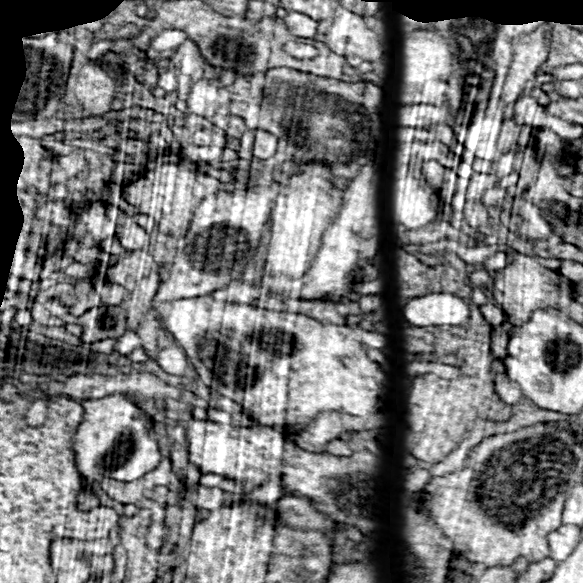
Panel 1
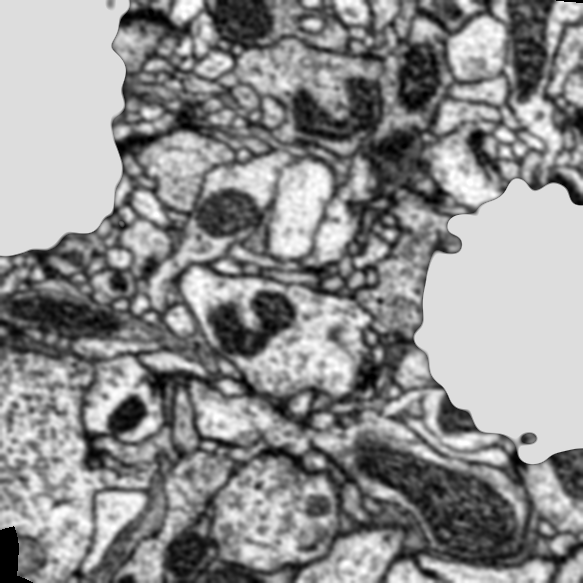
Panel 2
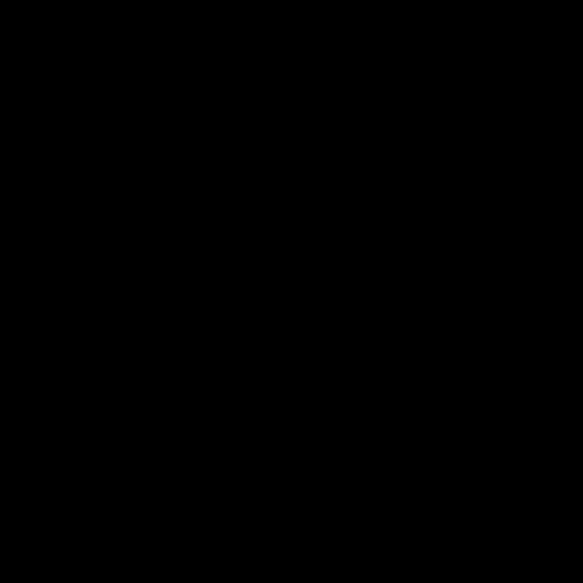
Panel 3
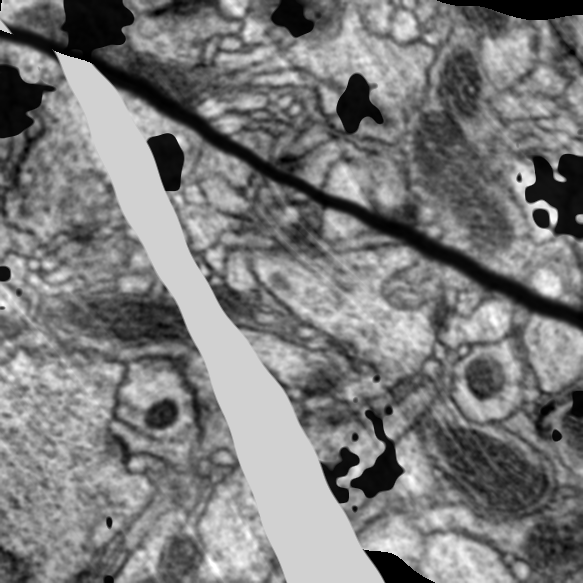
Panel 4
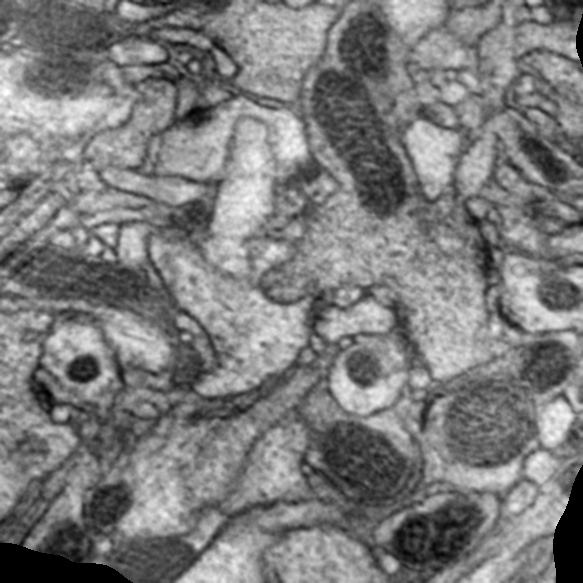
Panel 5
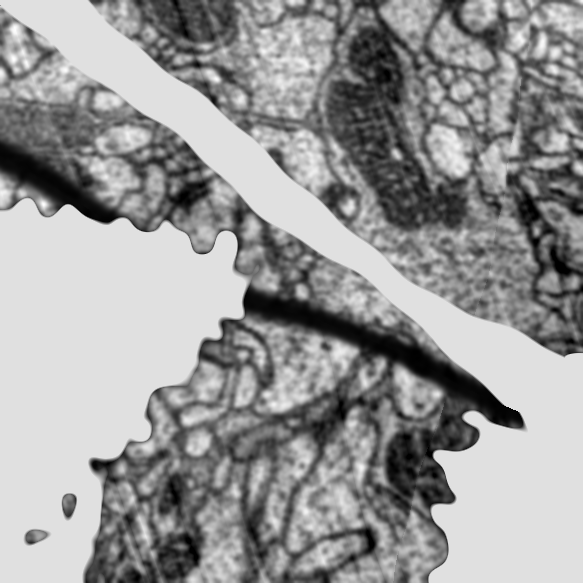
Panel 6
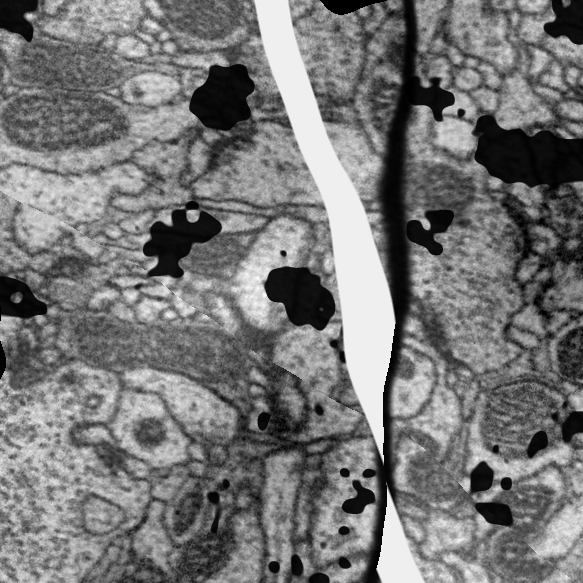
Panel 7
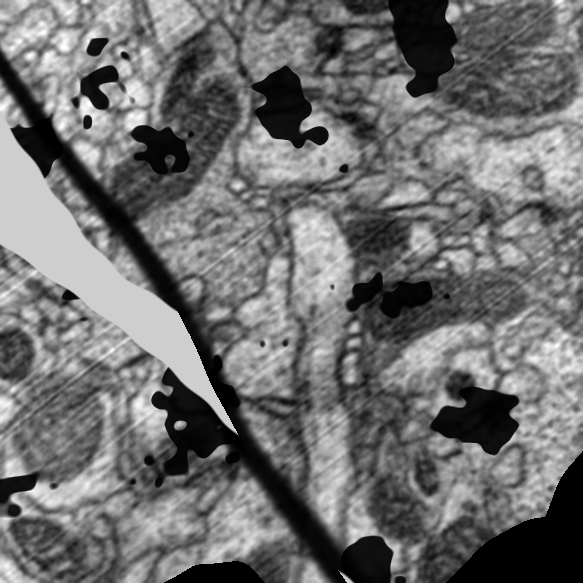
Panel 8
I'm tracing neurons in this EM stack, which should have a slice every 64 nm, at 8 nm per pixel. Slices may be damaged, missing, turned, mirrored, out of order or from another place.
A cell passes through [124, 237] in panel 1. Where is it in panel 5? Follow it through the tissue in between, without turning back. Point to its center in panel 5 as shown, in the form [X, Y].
[168, 191]

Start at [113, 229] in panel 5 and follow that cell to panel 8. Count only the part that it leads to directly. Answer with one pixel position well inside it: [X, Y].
[461, 241]

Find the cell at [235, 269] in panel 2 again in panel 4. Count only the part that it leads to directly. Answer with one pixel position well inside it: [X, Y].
[231, 240]

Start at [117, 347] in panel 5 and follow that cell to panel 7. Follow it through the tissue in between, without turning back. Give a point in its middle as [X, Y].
[198, 409]

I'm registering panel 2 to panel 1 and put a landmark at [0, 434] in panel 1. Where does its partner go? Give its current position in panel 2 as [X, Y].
[12, 390]

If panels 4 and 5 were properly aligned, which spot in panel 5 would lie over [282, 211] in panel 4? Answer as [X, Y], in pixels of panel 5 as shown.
[178, 189]

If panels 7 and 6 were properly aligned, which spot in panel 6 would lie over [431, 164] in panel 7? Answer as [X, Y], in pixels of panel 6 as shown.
[433, 176]

